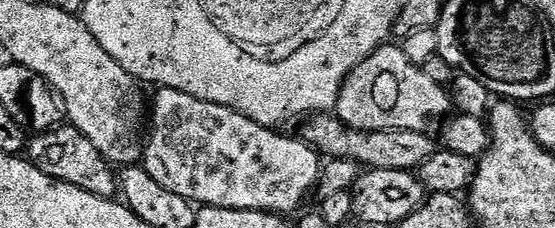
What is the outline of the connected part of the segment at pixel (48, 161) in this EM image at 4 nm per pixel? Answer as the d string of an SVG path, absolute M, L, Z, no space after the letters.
M60 124L36 138L33 137L30 142L30 154L31 150L35 166L39 170L45 170L51 178L57 178L59 182L66 184L74 184L94 196L111 199L117 197L118 174L113 163L104 158L102 152L94 148L94 144L90 144L87 136L75 126Z

